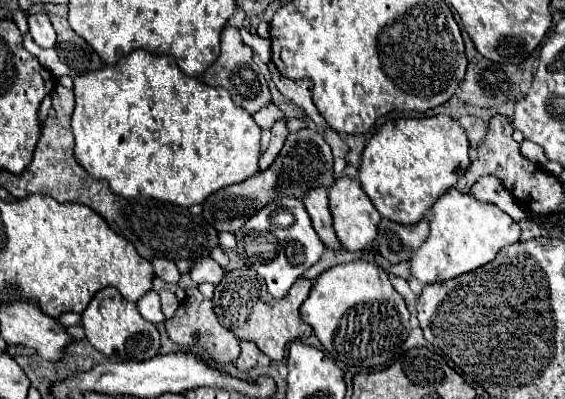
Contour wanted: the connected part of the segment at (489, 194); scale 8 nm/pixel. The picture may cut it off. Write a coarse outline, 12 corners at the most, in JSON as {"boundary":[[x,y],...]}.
{"boundary":[[492,175],[480,177],[468,191],[508,213],[514,221],[528,219],[514,197]]}

